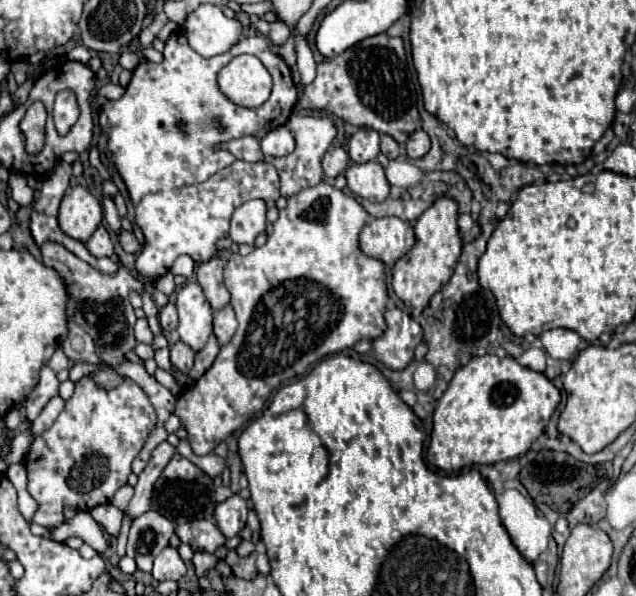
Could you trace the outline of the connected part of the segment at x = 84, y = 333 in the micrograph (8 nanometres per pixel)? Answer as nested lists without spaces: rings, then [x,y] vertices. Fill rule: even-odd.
[[[44,243],[40,247],[44,265],[56,269],[60,277],[66,281],[68,287],[68,339],[64,339],[64,353],[68,359],[82,363],[110,363],[118,365],[124,361],[124,355],[134,349],[134,323],[136,315],[128,301],[130,289],[140,291],[142,283],[140,279],[132,277],[122,263],[118,263],[118,271],[114,275],[104,275],[90,267],[86,261],[78,259],[74,253],[66,251],[60,243]]]

